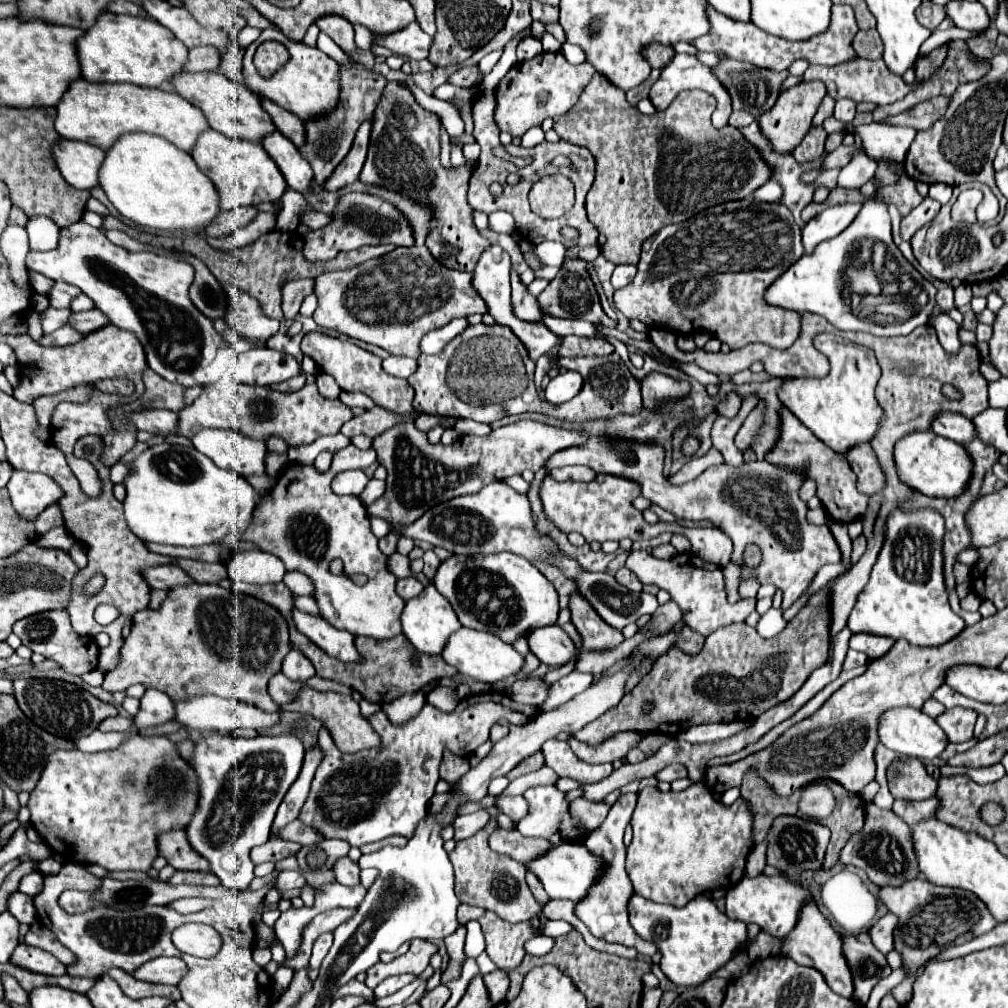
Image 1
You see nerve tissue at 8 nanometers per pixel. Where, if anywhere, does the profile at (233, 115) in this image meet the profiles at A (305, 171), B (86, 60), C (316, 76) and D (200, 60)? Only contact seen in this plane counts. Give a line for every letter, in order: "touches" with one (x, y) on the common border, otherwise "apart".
A: touches (266, 135)
B: touches (173, 76)
C: touches (253, 91)
D: touches (200, 71)

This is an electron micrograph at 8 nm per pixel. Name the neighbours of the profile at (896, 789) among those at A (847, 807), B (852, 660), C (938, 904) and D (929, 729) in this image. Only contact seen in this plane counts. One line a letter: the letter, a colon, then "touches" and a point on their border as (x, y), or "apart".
A: apart
B: apart
C: apart
D: touches (918, 758)

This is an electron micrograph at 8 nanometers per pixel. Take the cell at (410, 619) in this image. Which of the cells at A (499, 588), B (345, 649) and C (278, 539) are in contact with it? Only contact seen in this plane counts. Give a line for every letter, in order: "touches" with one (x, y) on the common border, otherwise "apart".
A: touches (447, 601)
B: apart
C: touches (400, 617)

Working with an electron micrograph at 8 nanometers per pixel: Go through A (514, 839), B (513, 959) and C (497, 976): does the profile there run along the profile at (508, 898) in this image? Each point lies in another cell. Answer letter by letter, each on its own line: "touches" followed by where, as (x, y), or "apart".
A: touches (499, 852)
B: touches (494, 912)
C: apart

